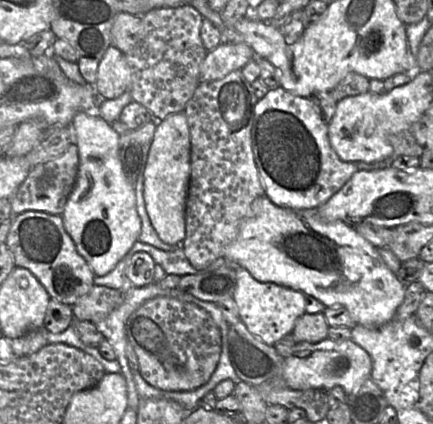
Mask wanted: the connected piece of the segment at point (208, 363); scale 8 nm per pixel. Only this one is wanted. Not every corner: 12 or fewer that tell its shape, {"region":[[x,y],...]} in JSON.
{"region":[[171,297],[127,320],[141,377],[206,384],[222,351],[210,314]]}

